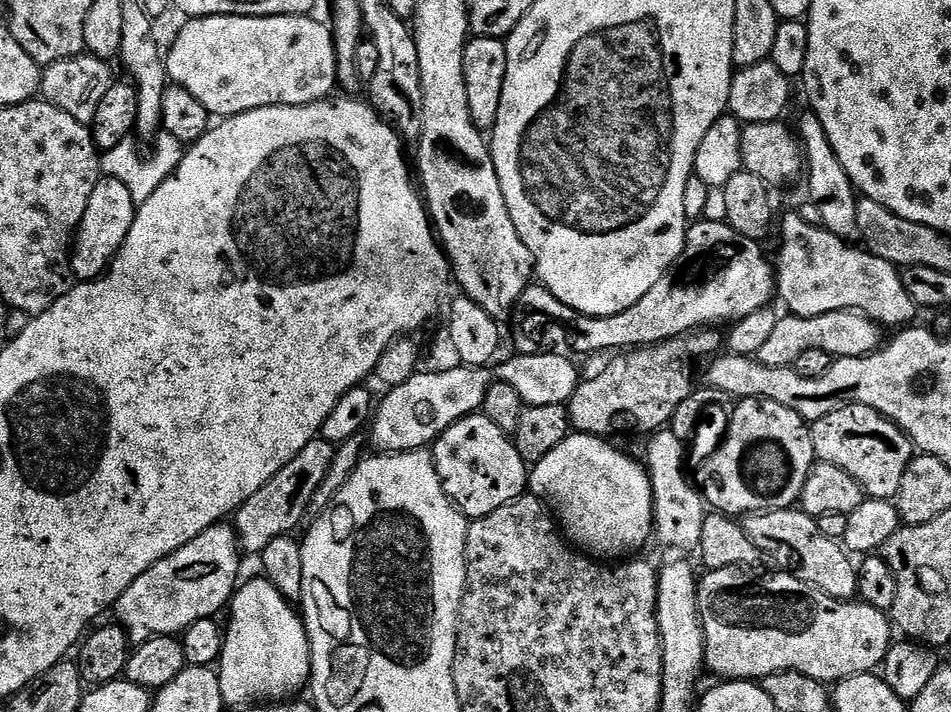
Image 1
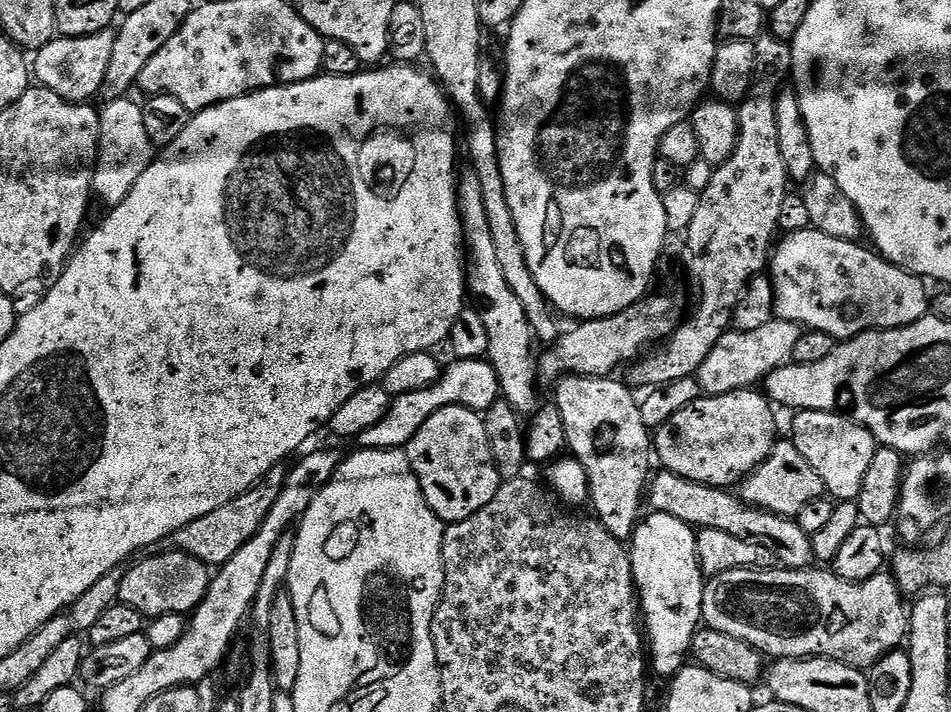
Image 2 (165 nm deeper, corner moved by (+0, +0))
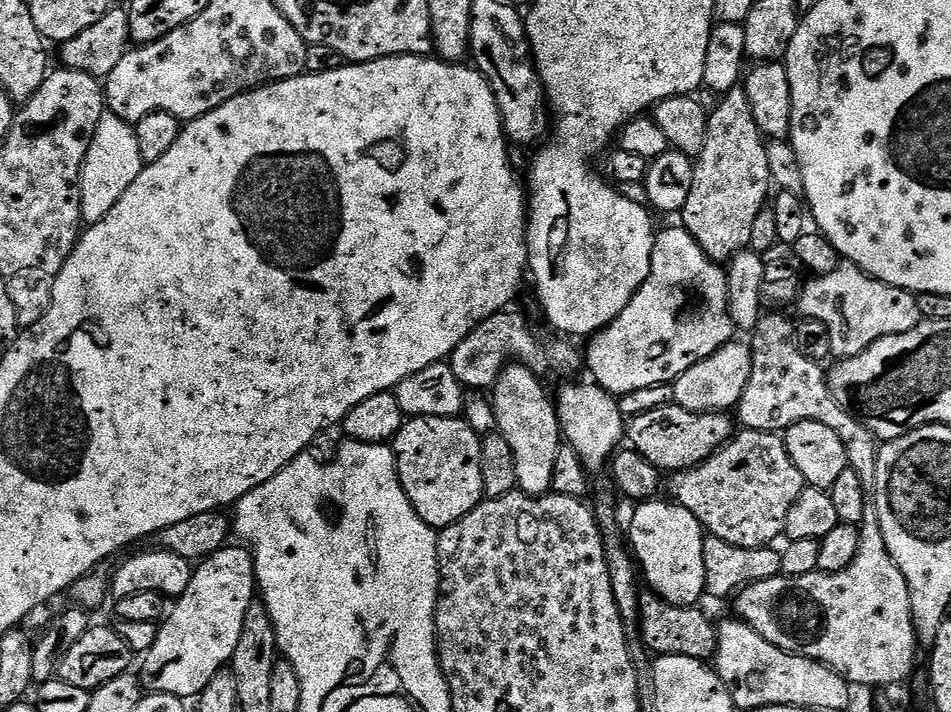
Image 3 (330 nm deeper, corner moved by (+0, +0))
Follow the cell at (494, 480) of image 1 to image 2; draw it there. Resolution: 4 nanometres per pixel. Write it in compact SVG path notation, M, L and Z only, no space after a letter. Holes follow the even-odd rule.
M446 406L430 414L422 430L418 430L414 438L410 438L406 445L406 453L430 510L434 510L434 514L444 521L445 525L457 524L470 518L470 514L478 514L478 510L482 510L482 506L486 506L486 502L490 502L490 498L498 494L502 481L498 474L498 466L494 466L494 454L481 413L472 412L462 406Z

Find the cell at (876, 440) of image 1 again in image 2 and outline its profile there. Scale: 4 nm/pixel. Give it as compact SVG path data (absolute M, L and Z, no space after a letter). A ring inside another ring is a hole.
M797 411L792 417L792 444L814 466L818 478L822 478L825 493L836 502L854 502L860 496L862 478L870 470L870 462L874 462L878 447L874 434L837 411Z

